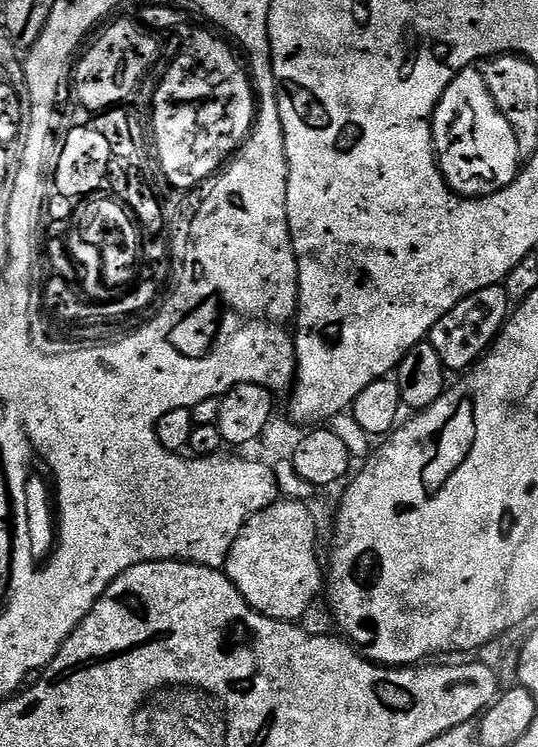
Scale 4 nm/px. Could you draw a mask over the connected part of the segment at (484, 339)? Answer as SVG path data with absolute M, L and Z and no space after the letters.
M499 284L486 286L486 290L478 290L462 298L458 306L450 310L450 314L446 314L432 327L430 343L434 350L438 350L438 358L442 358L449 373L463 373L471 369L472 365L492 347L509 315L510 301L506 289Z

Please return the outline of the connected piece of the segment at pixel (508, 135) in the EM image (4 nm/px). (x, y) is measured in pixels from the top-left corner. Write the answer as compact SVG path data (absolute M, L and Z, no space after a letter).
M479 67L462 70L446 86L431 121L440 173L454 192L469 198L489 196L516 180L522 167L518 140L510 122L495 104Z

